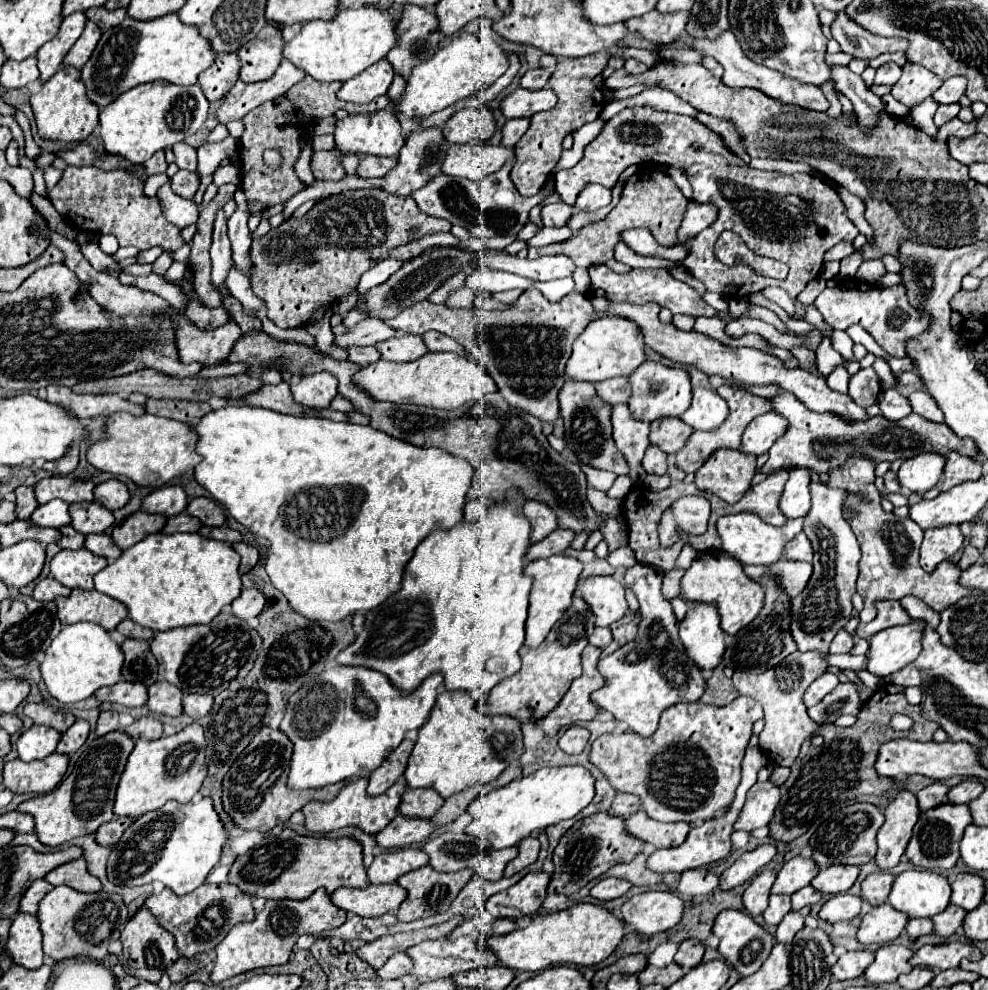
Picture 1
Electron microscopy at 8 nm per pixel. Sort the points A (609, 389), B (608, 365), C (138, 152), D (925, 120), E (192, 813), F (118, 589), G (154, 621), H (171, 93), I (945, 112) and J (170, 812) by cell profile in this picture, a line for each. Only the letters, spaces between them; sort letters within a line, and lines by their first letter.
A
B
C H
D
E J
F G
I

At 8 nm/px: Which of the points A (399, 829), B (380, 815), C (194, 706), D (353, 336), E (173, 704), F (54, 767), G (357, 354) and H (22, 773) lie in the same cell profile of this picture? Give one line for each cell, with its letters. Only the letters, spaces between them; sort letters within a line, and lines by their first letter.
A
B
C
D
E
F H
G

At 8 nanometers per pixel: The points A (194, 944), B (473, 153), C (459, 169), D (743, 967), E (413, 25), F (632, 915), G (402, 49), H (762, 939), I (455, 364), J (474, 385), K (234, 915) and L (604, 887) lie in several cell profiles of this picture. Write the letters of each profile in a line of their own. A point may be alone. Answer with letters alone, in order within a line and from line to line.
A K
B C
D H
E G
F
I J
L

